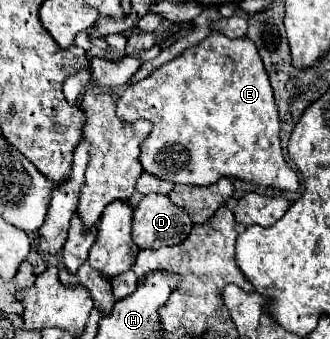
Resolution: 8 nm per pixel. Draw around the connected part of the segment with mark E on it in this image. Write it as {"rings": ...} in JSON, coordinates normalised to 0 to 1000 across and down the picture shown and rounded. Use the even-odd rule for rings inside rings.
{"rings":[[[642,97],[594,139],[552,150],[533,174],[467,204],[448,227],[388,245],[358,292],[364,351],[412,357],[448,351],[467,363],[461,392],[430,422],[430,493],[436,504],[497,522],[521,540],[564,546],[642,546],[661,522],[721,522],[776,546],[830,558],[897,563],[903,516],[861,475],[848,434],[848,351],[830,304],[830,274],[782,162],[776,133],[758,115],[691,115],[673,97]]]}

